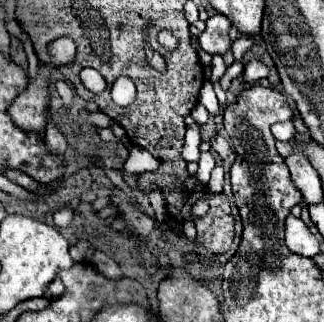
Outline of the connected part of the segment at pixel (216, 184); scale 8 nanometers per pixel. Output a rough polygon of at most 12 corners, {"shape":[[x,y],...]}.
{"shape":[[221,165],[211,171],[207,189],[223,191],[225,171]]}

